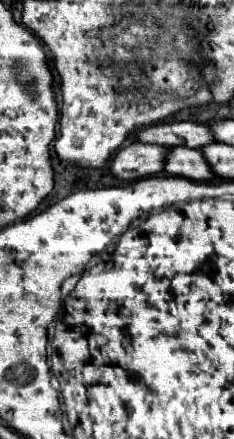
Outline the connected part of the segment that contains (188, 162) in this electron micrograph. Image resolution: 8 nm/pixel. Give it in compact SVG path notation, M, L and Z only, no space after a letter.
M171 148L171 154L165 162L165 170L173 176L183 176L197 182L217 180L209 162L203 158L203 152L191 148Z

